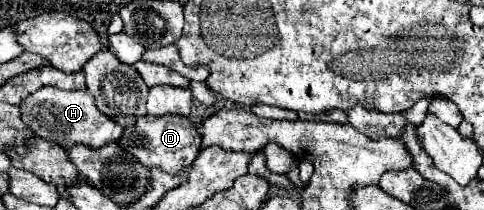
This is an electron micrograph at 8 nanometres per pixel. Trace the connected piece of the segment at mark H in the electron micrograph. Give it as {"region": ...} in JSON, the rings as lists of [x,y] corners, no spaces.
{"region":[[[42,86],[32,96],[48,96],[48,100],[42,104],[36,104],[36,106],[28,106],[26,112],[22,112],[24,124],[28,124],[28,128],[34,130],[40,138],[56,142],[66,150],[72,148],[74,144],[84,144],[92,150],[98,150],[106,144],[114,142],[114,138],[120,138],[120,134],[122,134],[120,124],[116,124],[108,116],[100,114],[100,110],[96,110],[94,98],[92,98],[92,94],[88,94],[88,90],[64,92],[64,90],[58,90],[52,86]]]}

